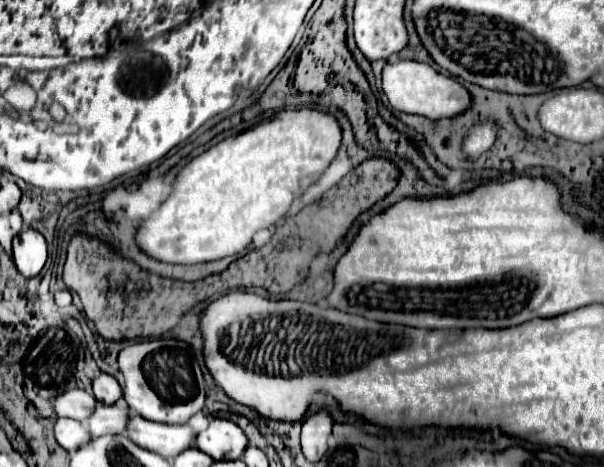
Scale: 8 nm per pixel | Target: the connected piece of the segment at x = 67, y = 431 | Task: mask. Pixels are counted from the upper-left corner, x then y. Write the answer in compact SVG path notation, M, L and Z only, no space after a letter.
M56 419L54 437L66 451L78 449L78 445L86 445L90 441L84 425L74 419Z

